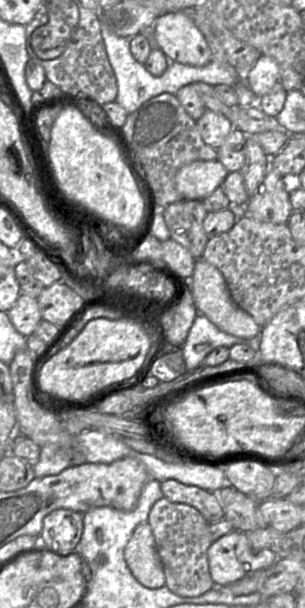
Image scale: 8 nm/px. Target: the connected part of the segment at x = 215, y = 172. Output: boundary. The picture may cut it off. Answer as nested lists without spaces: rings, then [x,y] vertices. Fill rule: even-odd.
[[[218,160],[193,161],[177,171],[175,187],[183,200],[202,201],[221,186],[228,173]]]

